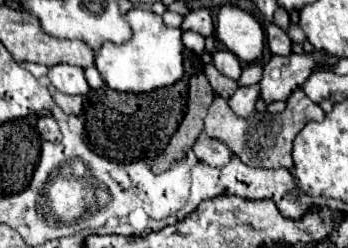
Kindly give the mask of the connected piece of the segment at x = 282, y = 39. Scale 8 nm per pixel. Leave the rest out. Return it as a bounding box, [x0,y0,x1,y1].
[267,24,291,56]

